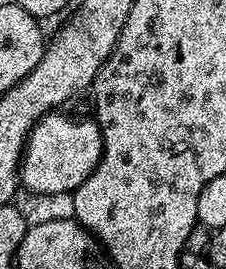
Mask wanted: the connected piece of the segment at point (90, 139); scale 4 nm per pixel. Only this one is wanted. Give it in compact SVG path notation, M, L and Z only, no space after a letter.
M54 110L38 120L25 144L25 154L19 169L19 180L24 191L26 188L41 196L61 196L64 192L65 195L72 194L93 173L99 162L102 138L96 119L72 120L61 114Z

